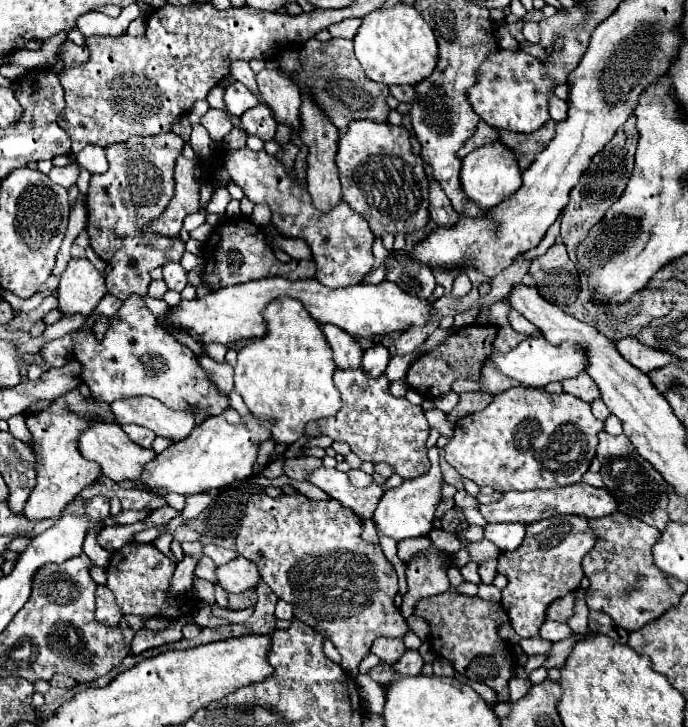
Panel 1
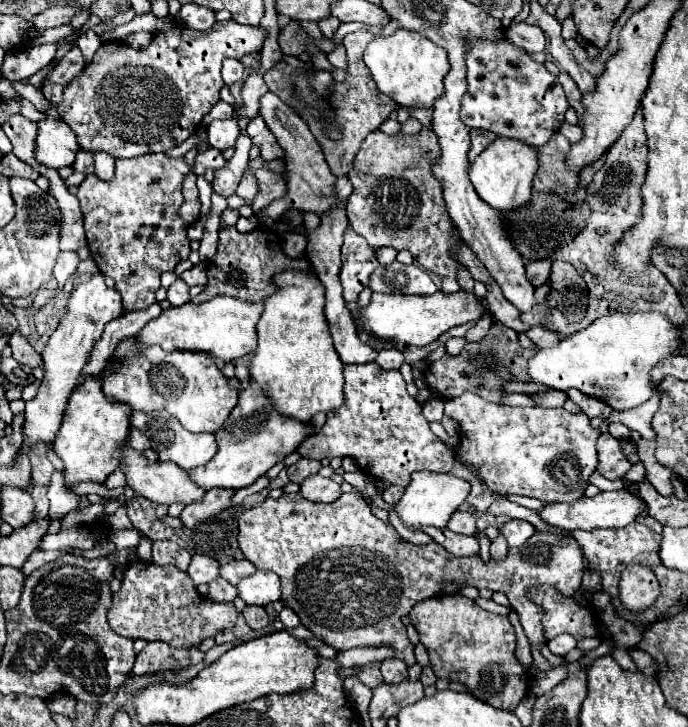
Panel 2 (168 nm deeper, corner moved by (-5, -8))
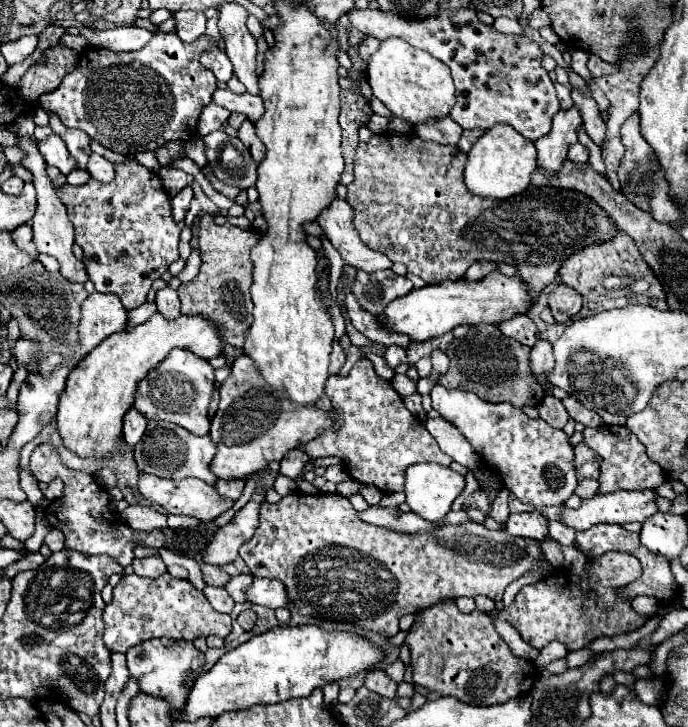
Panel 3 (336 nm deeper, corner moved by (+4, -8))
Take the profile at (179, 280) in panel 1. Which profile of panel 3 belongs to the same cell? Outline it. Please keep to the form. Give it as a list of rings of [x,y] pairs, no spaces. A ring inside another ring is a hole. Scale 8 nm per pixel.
[[[170,286],[156,292],[156,306],[158,312],[166,316],[166,320],[176,320],[180,316],[180,300],[176,290],[172,290]]]

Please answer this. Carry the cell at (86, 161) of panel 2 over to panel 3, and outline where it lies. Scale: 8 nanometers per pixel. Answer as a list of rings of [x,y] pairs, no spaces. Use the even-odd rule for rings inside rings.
[[[54,114],[49,115],[49,125],[52,128],[52,132],[64,140],[64,144],[70,150],[72,158],[78,162],[78,168],[84,170],[86,164],[88,164],[88,156],[92,154],[90,152],[90,136],[86,136],[82,130],[70,130],[70,128],[66,128],[60,122],[60,118],[54,116]]]

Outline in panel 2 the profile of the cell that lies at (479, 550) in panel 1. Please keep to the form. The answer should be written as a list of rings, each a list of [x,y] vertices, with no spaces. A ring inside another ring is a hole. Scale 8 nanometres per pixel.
[[[423,528],[437,544],[455,556],[479,556],[479,542],[475,536],[461,536],[449,528]]]

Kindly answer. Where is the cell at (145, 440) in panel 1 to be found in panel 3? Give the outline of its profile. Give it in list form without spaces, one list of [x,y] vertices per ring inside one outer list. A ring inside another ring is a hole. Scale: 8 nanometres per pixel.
[[[130,408],[124,414],[124,428],[122,428],[124,440],[134,446],[142,438],[144,430],[146,430],[146,418],[136,408]]]

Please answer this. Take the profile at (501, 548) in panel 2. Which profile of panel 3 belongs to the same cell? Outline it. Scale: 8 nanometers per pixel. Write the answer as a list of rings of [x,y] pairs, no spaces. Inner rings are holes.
[[[502,488],[498,494],[496,494],[496,498],[494,498],[494,502],[492,502],[492,510],[490,510],[490,516],[494,518],[494,520],[498,520],[498,522],[504,522],[506,518],[508,518],[508,496],[510,496],[510,492],[506,490],[506,488]]]

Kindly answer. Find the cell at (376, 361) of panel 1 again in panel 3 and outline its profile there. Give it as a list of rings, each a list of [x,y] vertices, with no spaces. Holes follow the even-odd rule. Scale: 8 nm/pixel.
[[[390,346],[390,348],[386,350],[384,358],[386,358],[386,362],[388,362],[392,368],[396,368],[398,364],[408,364],[406,350],[404,350],[404,348],[400,348],[400,346]]]

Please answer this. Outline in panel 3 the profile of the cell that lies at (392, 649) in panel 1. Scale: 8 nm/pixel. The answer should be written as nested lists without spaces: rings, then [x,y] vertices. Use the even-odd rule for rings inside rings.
[[[370,670],[364,678],[364,686],[384,698],[396,698],[396,684],[386,676],[384,670]]]

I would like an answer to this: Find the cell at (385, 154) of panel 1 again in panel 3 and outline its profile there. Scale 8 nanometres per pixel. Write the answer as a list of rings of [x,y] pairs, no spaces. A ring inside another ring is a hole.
[[[448,116],[438,124],[416,126],[416,136],[376,134],[366,144],[358,144],[354,156],[354,182],[348,186],[346,200],[356,212],[354,226],[360,232],[360,238],[364,240],[366,246],[386,254],[392,262],[406,264],[408,272],[420,276],[426,284],[460,280],[464,278],[466,270],[480,260],[506,262],[512,264],[520,272],[520,276],[530,284],[532,298],[538,298],[542,290],[556,280],[558,270],[568,256],[572,256],[574,252],[586,246],[608,242],[616,236],[618,230],[614,228],[606,212],[594,200],[574,190],[562,190],[552,186],[540,186],[540,188],[528,186],[526,192],[520,192],[512,198],[498,200],[498,202],[470,194],[470,190],[464,184],[466,154],[462,154],[456,148],[460,134],[462,128]],[[444,230],[446,230],[448,262],[444,262]]]

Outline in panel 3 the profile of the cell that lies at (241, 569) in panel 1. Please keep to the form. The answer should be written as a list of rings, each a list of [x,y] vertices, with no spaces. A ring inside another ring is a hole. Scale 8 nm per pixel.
[[[254,578],[252,586],[246,592],[246,598],[250,604],[260,604],[274,610],[290,604],[284,584],[280,580],[270,580],[270,578]]]

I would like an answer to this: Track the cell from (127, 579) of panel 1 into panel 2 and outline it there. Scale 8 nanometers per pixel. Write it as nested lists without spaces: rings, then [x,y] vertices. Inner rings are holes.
[[[137,560],[127,566],[127,570],[123,572],[121,590],[117,594],[113,594],[113,606],[109,608],[109,626],[117,634],[133,638],[133,640],[135,638],[163,640],[175,648],[195,646],[195,644],[203,642],[205,638],[213,638],[215,632],[219,632],[223,628],[233,628],[235,618],[237,618],[237,610],[231,602],[217,604],[217,602],[201,595],[197,588],[191,584],[191,578],[187,576],[187,572],[181,572],[179,568],[175,568],[171,564],[159,566],[159,564],[143,562],[143,560]]]

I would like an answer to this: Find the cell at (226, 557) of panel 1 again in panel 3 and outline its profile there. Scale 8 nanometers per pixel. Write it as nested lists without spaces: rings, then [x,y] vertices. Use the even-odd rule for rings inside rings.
[[[238,574],[230,578],[230,584],[226,584],[226,592],[232,596],[234,602],[246,602],[246,590],[250,588],[250,582],[252,582],[252,576]]]

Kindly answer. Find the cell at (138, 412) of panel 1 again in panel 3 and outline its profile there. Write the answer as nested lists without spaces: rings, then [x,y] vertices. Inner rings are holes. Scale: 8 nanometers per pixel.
[[[148,420],[144,436],[134,448],[134,456],[140,472],[154,474],[160,478],[172,478],[172,480],[194,476],[210,486],[214,486],[218,480],[216,474],[210,470],[210,462],[214,454],[216,454],[216,444],[212,442],[210,436],[194,436],[176,424],[166,424],[158,420]]]

